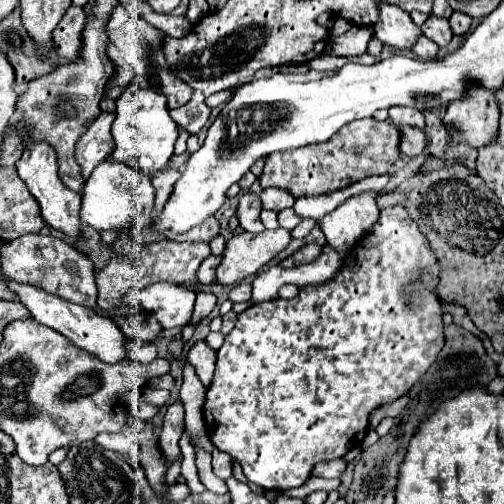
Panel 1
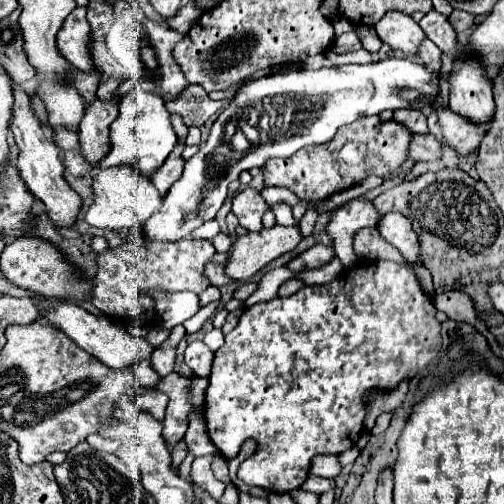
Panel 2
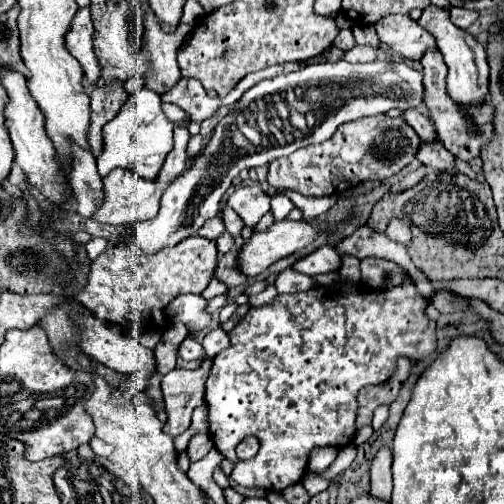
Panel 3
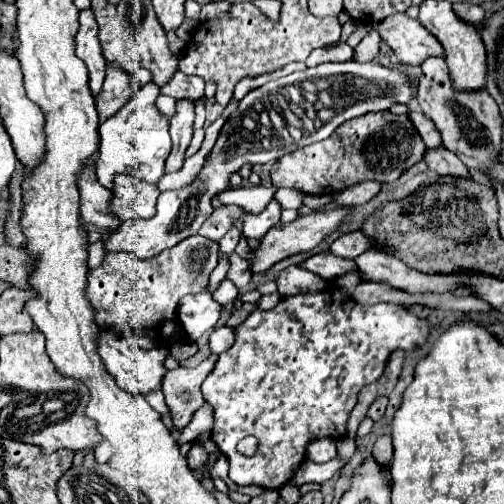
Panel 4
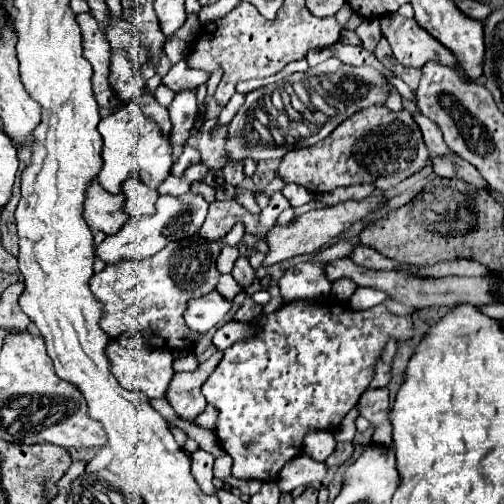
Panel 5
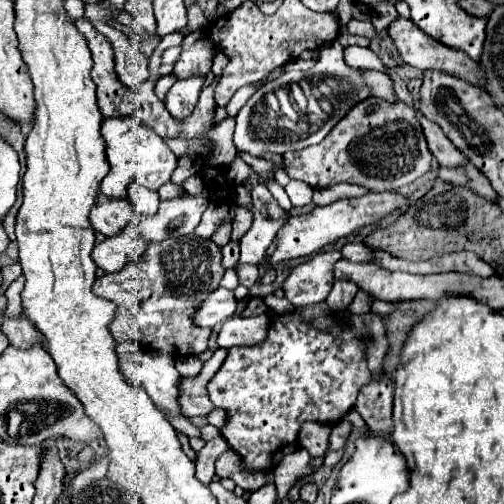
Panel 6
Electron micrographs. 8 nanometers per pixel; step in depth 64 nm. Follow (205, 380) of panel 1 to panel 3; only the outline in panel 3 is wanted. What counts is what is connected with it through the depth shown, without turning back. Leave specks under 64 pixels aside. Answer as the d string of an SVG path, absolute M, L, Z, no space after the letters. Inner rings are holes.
M190 337L185 338L180 344L178 355L188 362L192 362L192 360L196 360L196 362L204 362L204 360L208 358L206 352L204 352L204 348L202 348L202 344Z

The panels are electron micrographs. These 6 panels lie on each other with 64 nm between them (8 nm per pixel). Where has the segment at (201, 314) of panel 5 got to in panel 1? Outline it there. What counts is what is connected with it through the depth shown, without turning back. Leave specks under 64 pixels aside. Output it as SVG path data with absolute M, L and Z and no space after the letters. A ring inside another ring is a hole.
M156 282L144 288L132 288L122 296L124 304L144 308L164 328L184 326L194 310L196 294L170 282Z

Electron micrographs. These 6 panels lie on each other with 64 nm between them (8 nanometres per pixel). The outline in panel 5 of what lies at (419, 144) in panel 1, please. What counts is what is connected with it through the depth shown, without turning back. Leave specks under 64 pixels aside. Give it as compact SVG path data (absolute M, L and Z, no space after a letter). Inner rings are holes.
M452 154L452 156L430 156L430 164L432 164L432 170L436 176L458 178L458 180L476 184L480 188L486 188L486 182L480 176L480 172L476 172L472 168L472 164L460 160L456 154Z

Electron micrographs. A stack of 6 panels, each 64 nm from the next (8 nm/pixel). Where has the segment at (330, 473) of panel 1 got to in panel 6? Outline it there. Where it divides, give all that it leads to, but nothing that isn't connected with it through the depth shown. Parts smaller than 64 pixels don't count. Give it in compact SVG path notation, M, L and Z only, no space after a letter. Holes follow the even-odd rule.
M306 424L300 430L300 446L306 448L310 452L310 456L318 458L322 454L326 454L328 450L328 436L330 436L332 428L324 428L322 424Z

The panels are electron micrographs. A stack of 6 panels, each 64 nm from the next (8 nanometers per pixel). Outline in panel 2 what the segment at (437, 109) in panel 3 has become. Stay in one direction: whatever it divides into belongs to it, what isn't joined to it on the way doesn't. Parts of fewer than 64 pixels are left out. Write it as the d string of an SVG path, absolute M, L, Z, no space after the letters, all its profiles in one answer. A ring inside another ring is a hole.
M428 38L422 40L420 50L418 50L418 56L424 60L426 68L432 68L432 70L440 70L442 68L442 62L440 62L442 52L440 52L440 48L432 40L428 40ZM450 108L438 110L438 120L442 126L444 138L458 154L468 154L478 148L484 136L484 128L474 128L462 116L456 116Z

